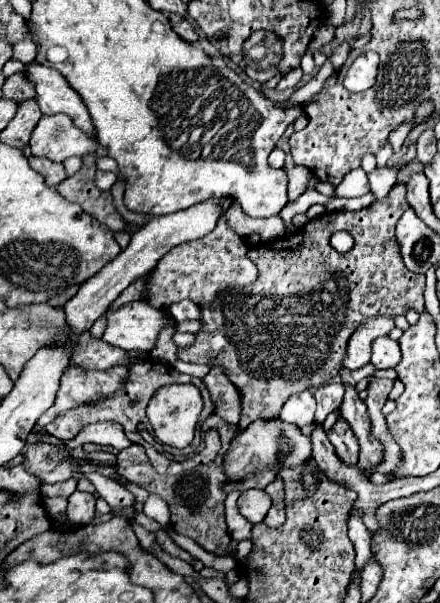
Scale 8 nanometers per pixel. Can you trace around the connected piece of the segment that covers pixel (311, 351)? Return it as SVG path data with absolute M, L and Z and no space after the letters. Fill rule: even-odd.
M394 184L386 198L376 200L368 208L356 212L326 212L326 216L308 220L288 236L250 246L248 256L258 268L258 278L250 286L224 290L212 304L200 306L202 328L196 332L194 344L186 348L178 346L178 358L224 368L228 380L240 390L242 412L236 432L242 432L256 420L278 418L288 396L328 384L340 372L348 338L362 320L378 316L394 318L406 314L410 308L416 312L424 310L424 274L414 274L404 266L400 246L394 238L396 222L404 210L408 210L404 184ZM336 230L346 230L354 236L354 248L348 254L338 254L330 246L328 238Z

